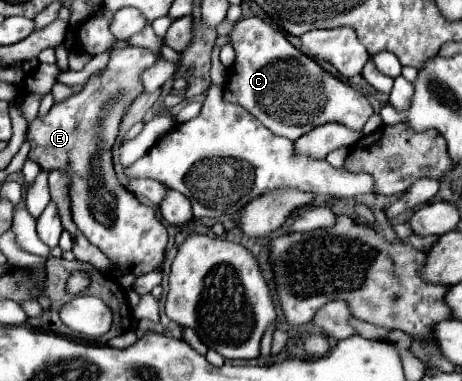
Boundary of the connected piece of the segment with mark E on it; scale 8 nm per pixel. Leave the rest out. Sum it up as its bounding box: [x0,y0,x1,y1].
[28,46,168,276]

